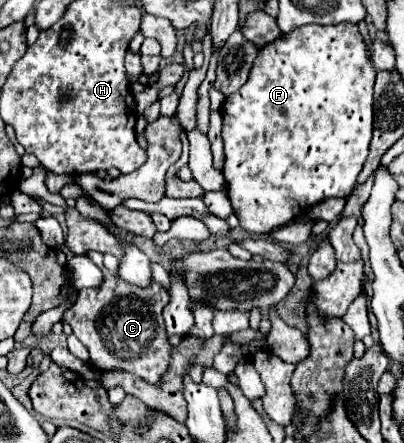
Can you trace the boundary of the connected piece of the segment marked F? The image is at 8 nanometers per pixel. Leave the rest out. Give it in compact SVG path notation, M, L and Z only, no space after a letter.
M340 23L340 25L304 25L298 31L286 33L276 43L270 43L260 49L260 55L256 57L256 63L252 65L248 81L226 101L222 103L222 117L224 117L224 127L222 127L222 139L224 139L224 179L226 179L226 189L228 197L234 207L234 215L240 221L240 227L252 235L268 235L274 227L288 225L308 213L308 209L316 203L322 203L324 199L330 197L348 197L352 189L356 187L356 179L364 167L364 161L368 157L368 147L372 139L372 99L374 99L374 79L376 79L376 69L372 67L372 61L366 55L366 45L362 35L358 33L358 27L352 27L350 23Z

